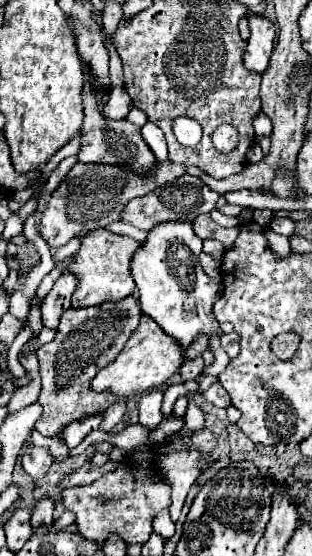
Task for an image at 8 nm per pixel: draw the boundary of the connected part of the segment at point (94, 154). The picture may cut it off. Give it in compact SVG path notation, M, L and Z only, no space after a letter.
M89 66L85 68L85 84L83 84L83 108L85 108L85 122L81 128L81 150L77 154L79 162L107 162L107 164L127 164L133 170L147 170L147 166L155 164L155 156L147 142L141 136L141 128L131 124L127 118L113 120L103 114L105 100L101 98L101 90L91 84L91 76L87 74Z

